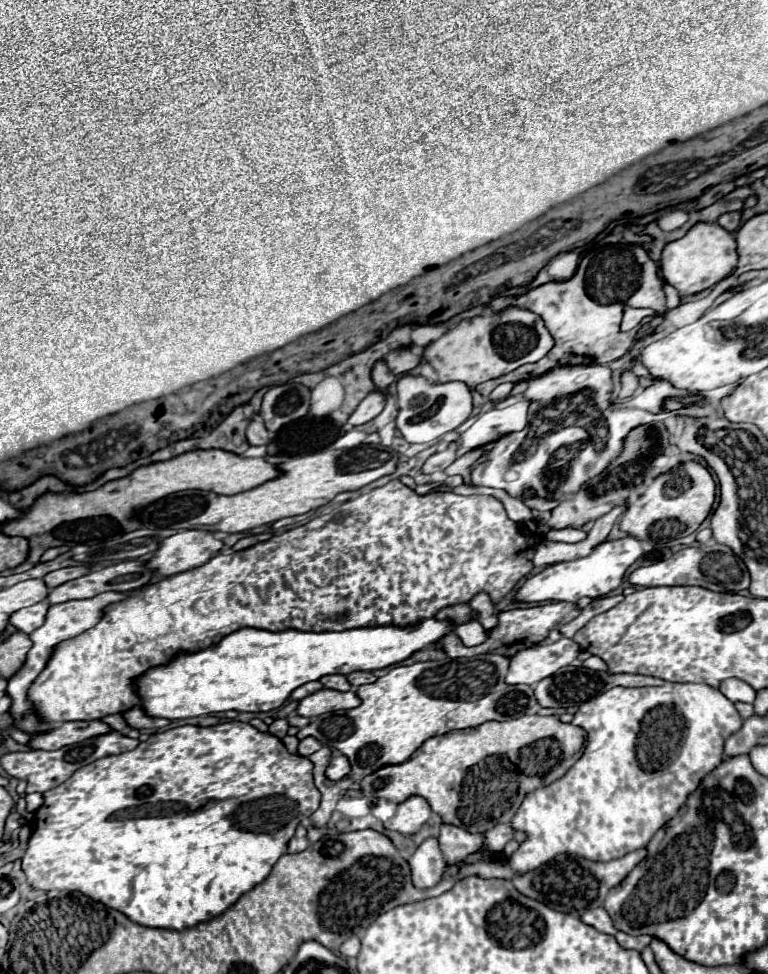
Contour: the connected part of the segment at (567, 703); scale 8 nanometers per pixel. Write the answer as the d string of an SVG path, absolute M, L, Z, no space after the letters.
M567 665L563 669L559 669L559 673L553 673L551 677L543 679L537 683L535 687L535 697L539 701L541 707L565 707L565 709L577 709L581 703L589 701L591 697L613 689L617 685L623 687L645 687L645 685L663 685L663 679L657 677L645 677L645 675L629 675L629 673L607 673L607 671L591 671L585 667L577 667L577 665Z

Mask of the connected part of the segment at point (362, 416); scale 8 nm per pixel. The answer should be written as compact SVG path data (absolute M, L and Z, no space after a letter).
M375 389L371 391L355 409L355 413L349 417L349 425L363 425L367 421L371 421L373 417L377 417L385 407L385 393Z

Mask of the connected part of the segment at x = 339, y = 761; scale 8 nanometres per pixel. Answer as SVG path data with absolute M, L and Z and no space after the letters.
M337 755L337 757L333 757L333 759L329 761L329 767L327 767L327 773L325 773L325 775L327 775L331 781L339 781L339 779L347 777L349 771L351 771L351 765L349 765L347 757Z

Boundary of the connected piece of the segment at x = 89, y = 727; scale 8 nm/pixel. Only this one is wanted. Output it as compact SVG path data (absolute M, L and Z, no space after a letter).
M67 721L57 727L43 729L43 733L35 733L29 741L29 749L61 749L95 735L103 735L109 729L111 727L101 721Z

